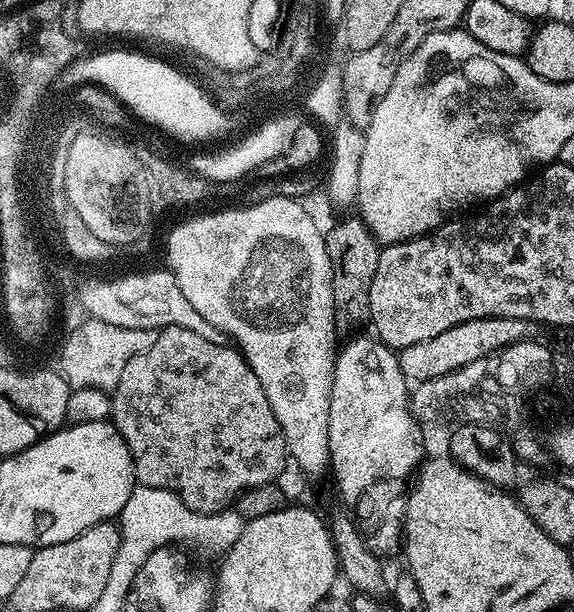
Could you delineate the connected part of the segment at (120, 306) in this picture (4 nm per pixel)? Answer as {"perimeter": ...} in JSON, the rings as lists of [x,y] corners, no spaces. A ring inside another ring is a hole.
{"perimeter":[[[170,270],[163,272],[131,272],[128,276],[119,276],[116,280],[106,278],[95,280],[95,300],[87,302],[83,310],[90,318],[99,319],[112,326],[129,328],[154,328],[162,330],[169,326],[181,326],[181,330],[193,330],[193,334],[201,334],[208,342],[217,342],[217,346],[228,346],[229,337],[213,326],[181,294],[181,286],[177,286],[175,275]]]}

